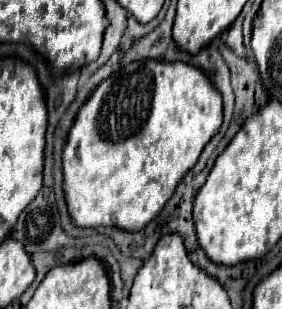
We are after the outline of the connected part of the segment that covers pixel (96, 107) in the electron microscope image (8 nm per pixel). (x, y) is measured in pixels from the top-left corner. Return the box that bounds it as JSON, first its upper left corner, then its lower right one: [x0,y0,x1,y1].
[63,59,221,231]

